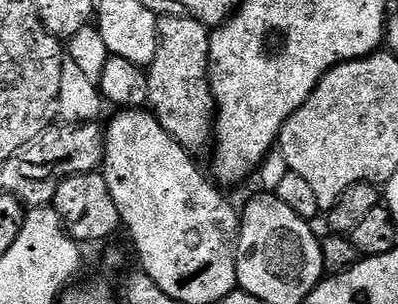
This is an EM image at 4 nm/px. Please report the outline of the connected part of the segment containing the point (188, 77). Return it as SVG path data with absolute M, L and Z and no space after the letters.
M159 16L159 49L155 60L149 65L149 98L147 104L150 111L161 122L163 129L192 154L199 154L203 147L210 145L213 140L217 109L215 96L211 92L211 83L207 77L209 66L209 29L201 22L188 16Z

